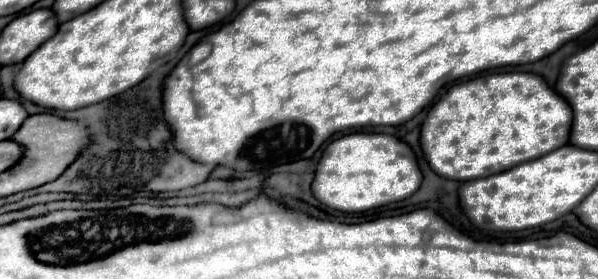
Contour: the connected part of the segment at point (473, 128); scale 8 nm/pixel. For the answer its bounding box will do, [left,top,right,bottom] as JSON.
[420,72,572,182]

